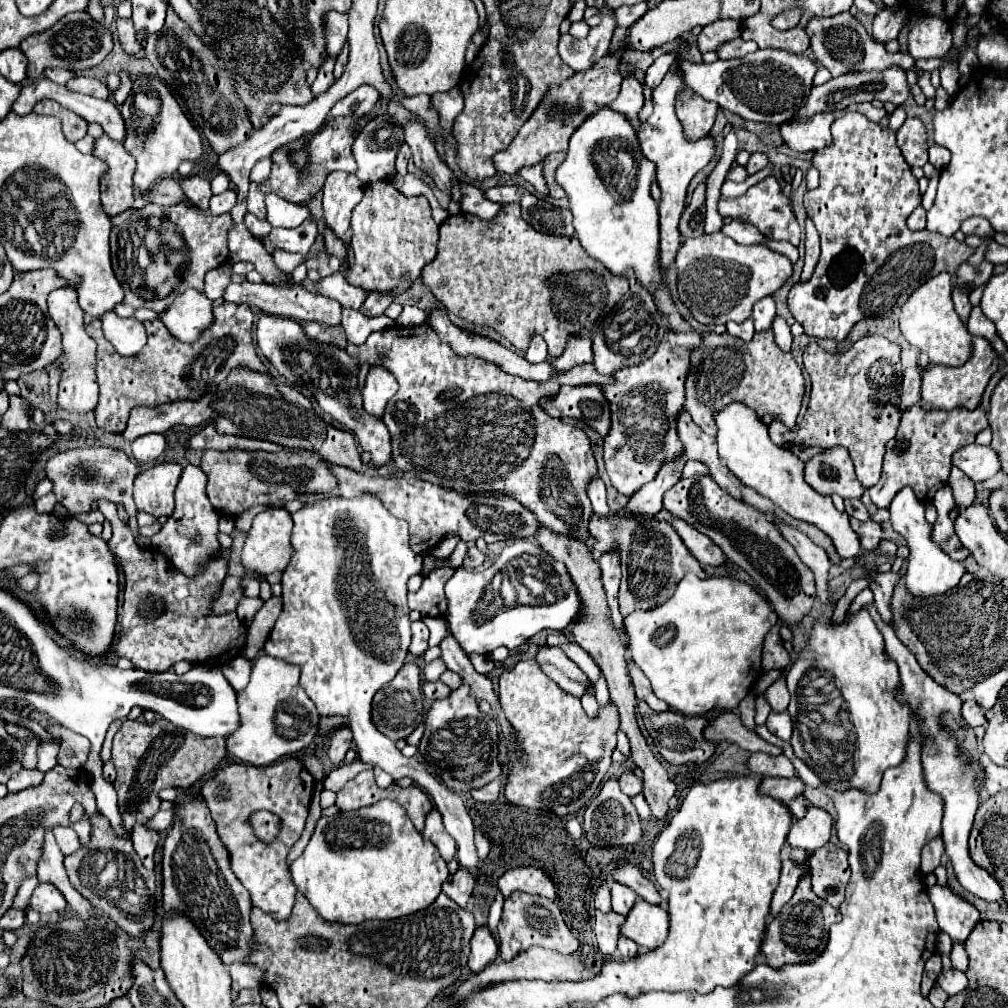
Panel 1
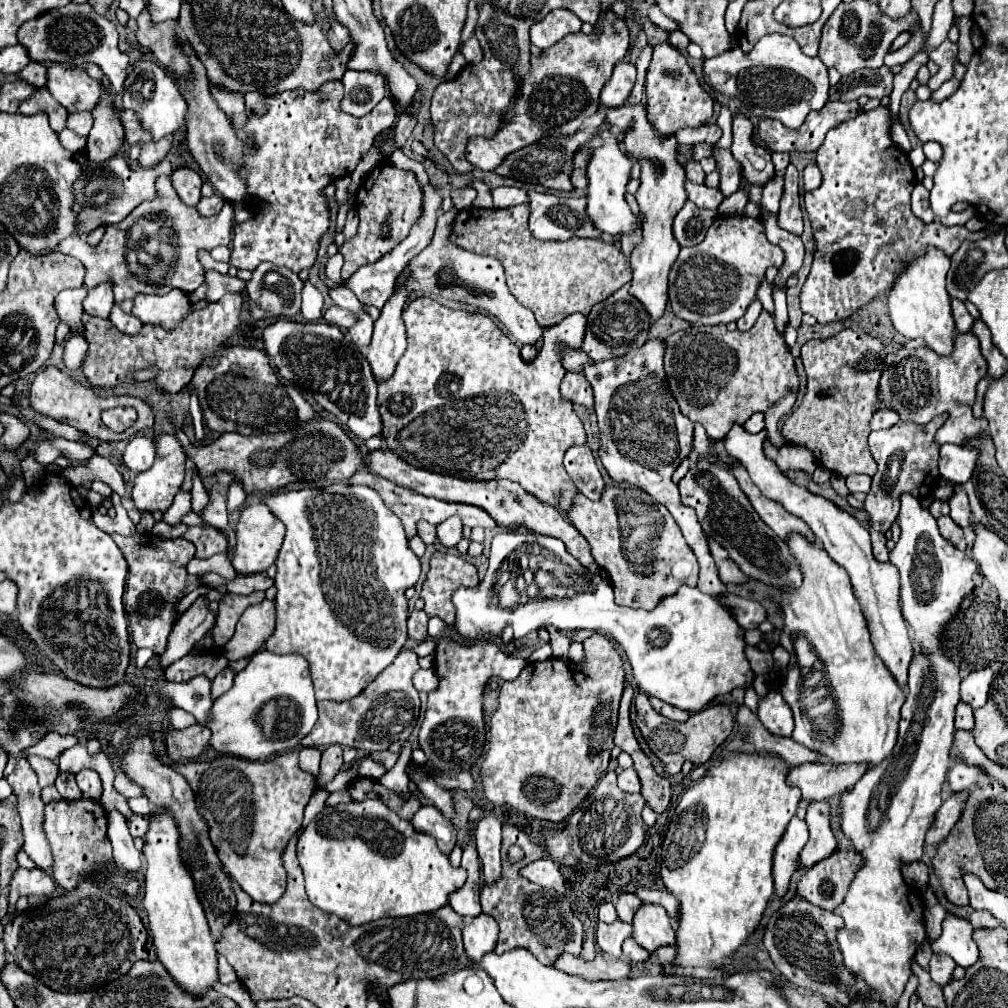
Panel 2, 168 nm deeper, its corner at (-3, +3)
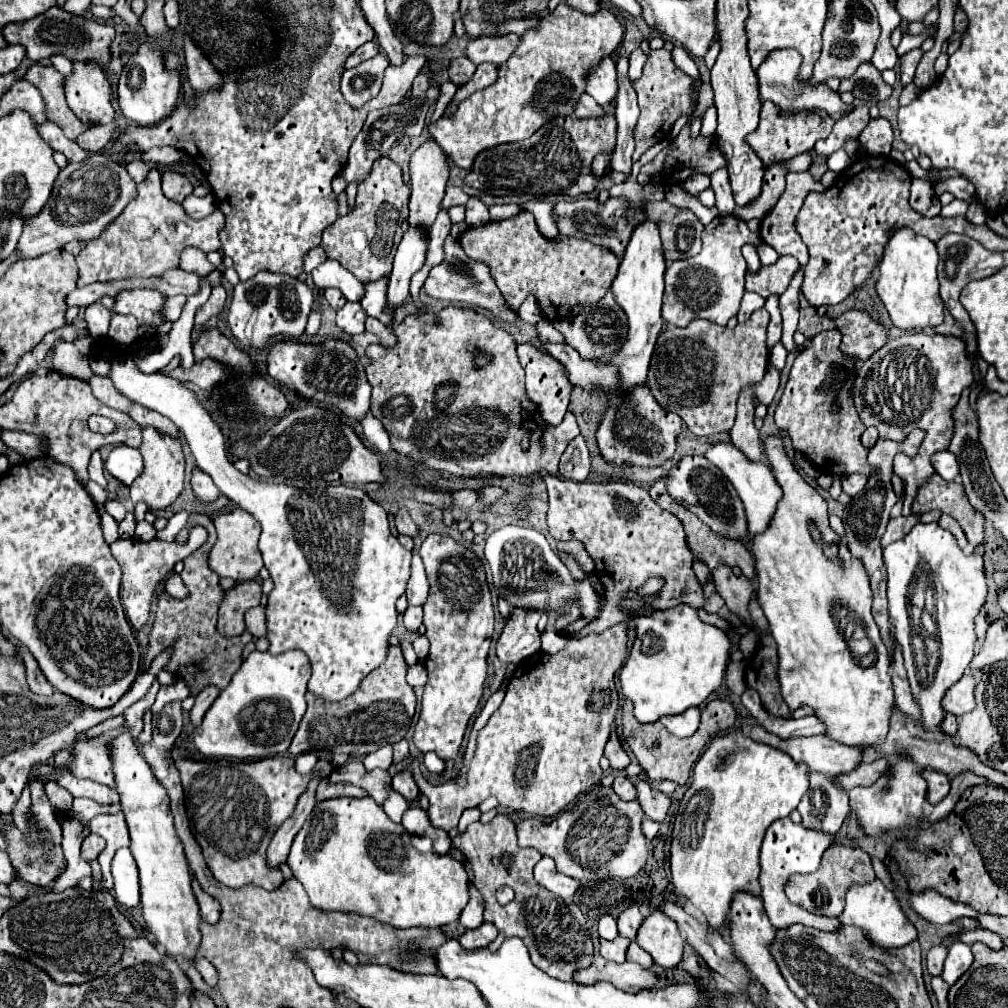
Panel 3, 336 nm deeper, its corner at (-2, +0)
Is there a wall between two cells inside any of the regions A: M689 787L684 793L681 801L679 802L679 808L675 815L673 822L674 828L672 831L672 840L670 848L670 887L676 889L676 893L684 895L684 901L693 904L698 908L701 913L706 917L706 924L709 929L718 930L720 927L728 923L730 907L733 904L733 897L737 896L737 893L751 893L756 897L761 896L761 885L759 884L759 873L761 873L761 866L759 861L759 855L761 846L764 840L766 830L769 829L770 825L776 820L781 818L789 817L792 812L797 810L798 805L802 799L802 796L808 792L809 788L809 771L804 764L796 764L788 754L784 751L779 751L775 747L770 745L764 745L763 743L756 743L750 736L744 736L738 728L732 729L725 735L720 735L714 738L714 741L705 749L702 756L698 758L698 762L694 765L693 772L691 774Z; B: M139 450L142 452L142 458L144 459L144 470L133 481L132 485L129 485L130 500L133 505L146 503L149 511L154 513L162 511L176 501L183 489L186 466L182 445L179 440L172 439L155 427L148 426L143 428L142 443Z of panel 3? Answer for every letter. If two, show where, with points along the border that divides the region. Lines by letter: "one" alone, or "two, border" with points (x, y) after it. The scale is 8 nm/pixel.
A: one
B: one

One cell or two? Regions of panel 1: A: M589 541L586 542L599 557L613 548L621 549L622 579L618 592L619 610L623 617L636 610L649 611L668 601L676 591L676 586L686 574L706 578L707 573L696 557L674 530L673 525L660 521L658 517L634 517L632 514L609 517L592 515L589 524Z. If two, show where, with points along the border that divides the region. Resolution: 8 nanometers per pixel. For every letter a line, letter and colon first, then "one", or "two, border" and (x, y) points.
A: one

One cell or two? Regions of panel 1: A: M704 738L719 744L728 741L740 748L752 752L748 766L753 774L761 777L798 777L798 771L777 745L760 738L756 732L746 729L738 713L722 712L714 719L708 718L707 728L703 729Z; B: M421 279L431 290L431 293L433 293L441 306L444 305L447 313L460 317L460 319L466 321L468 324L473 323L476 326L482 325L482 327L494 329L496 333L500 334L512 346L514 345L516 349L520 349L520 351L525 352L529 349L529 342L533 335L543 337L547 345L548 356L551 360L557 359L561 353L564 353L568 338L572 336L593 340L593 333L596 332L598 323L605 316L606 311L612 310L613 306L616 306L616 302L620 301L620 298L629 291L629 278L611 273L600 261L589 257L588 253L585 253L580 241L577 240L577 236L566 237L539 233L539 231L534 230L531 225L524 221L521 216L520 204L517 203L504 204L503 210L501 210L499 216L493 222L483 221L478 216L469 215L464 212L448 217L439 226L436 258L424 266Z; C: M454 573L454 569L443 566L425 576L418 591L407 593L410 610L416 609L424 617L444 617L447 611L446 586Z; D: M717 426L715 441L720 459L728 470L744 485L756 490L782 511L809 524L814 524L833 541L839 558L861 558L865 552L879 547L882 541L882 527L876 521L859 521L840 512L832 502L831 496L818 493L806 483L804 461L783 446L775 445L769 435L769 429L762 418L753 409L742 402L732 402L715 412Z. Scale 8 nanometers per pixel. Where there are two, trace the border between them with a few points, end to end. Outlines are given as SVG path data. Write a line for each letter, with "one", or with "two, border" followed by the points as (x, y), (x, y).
A: two, border (752, 753), (754, 751), (762, 751), (772, 755), (781, 754)
B: one
C: one
D: two, border (849, 517), (849, 524), (865, 551)

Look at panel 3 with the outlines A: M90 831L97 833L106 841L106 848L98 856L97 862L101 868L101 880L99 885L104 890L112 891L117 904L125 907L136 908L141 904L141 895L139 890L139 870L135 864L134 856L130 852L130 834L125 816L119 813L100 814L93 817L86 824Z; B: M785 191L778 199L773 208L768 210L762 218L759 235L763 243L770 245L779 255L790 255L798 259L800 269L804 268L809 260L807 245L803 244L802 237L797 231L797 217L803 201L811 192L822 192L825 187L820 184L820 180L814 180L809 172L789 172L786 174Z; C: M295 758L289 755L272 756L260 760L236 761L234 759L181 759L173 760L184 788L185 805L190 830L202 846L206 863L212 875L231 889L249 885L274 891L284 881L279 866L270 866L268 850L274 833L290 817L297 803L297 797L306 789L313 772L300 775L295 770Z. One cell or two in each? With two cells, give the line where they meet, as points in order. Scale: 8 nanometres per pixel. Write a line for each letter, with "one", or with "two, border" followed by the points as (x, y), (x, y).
A: two, border (128, 846), (121, 846), (111, 859), (112, 890)
B: one
C: one

